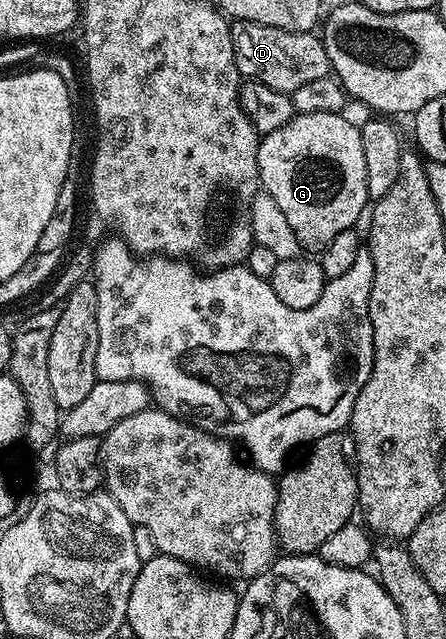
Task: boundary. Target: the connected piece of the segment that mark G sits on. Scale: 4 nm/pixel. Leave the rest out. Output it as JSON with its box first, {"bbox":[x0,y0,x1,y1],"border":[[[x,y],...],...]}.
{"bbox":[258,112,368,253],"border":[[[336,112],[294,114],[280,129],[261,136],[258,145],[258,182],[261,190],[280,205],[292,233],[307,252],[321,253],[340,233],[351,230],[354,222],[368,207],[368,177],[364,170],[364,145],[360,141],[360,127]]]}

